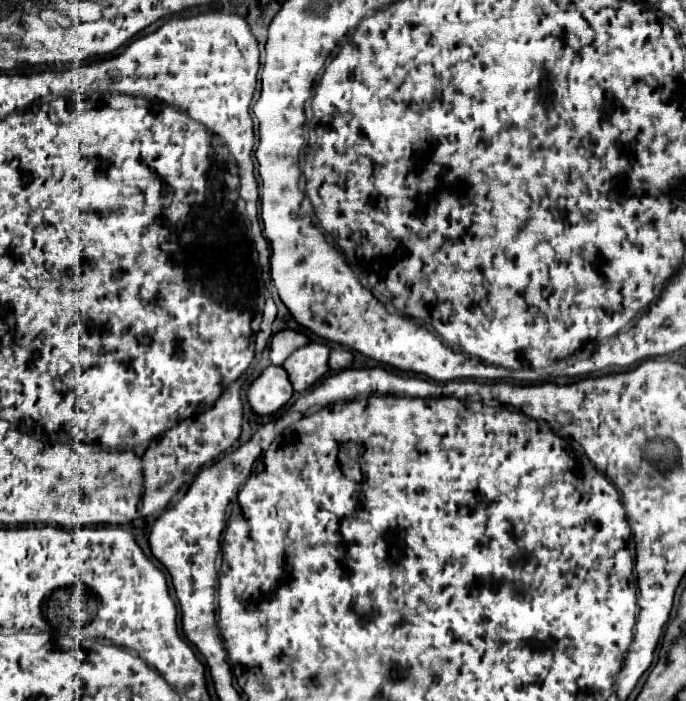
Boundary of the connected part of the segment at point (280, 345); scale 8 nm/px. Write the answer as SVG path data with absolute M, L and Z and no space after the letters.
M291 329L279 331L279 333L275 333L271 337L271 345L269 345L271 353L269 353L269 359L271 359L273 365L283 365L283 361L293 351L297 351L299 347L303 347L307 343L309 343L309 339L303 333L299 333L299 331L291 331Z

